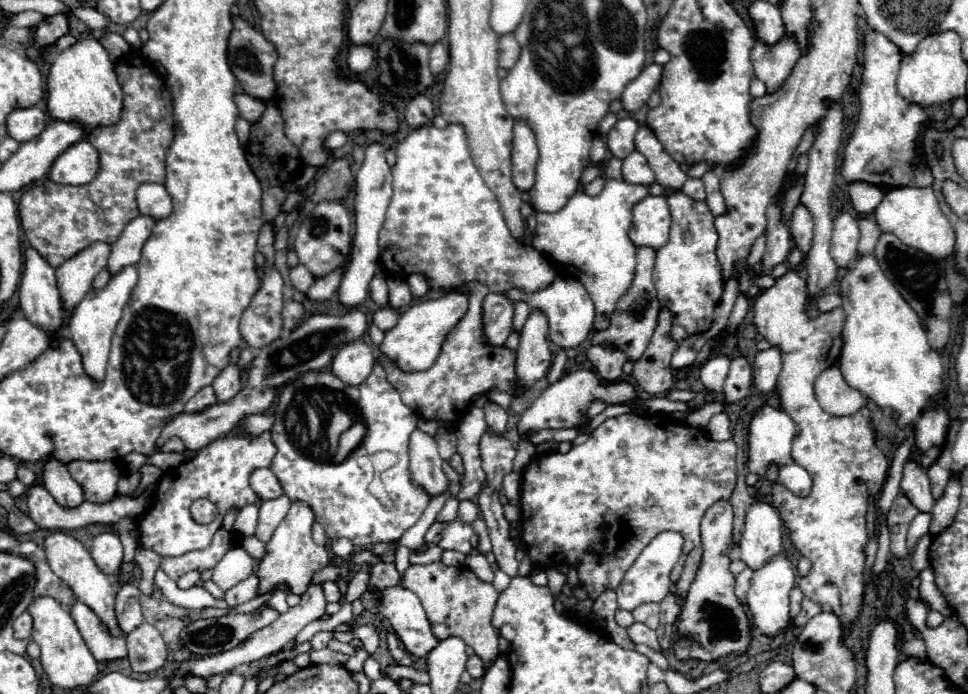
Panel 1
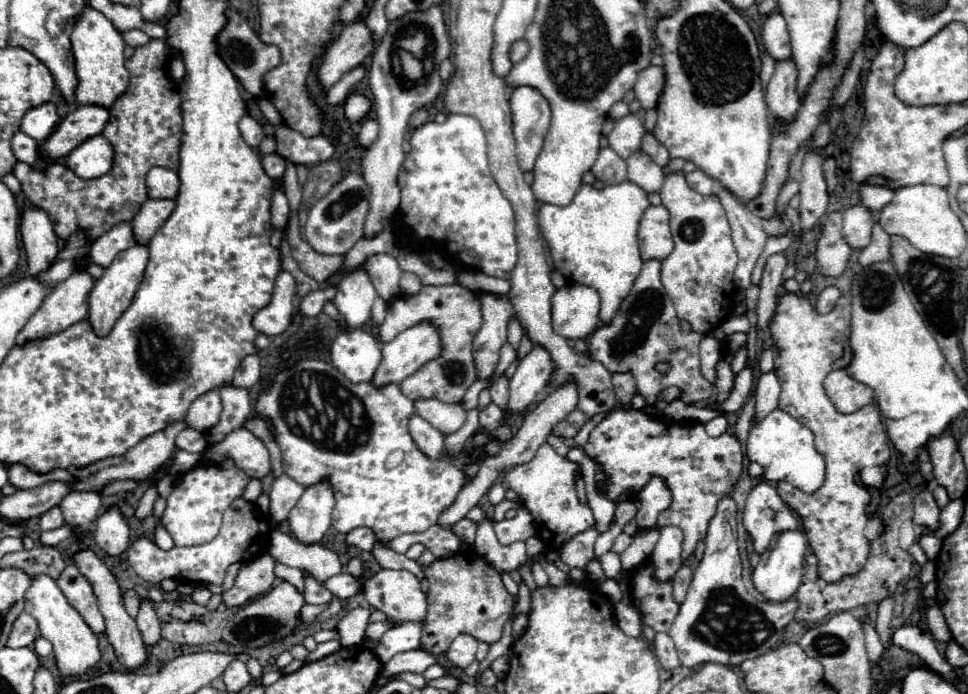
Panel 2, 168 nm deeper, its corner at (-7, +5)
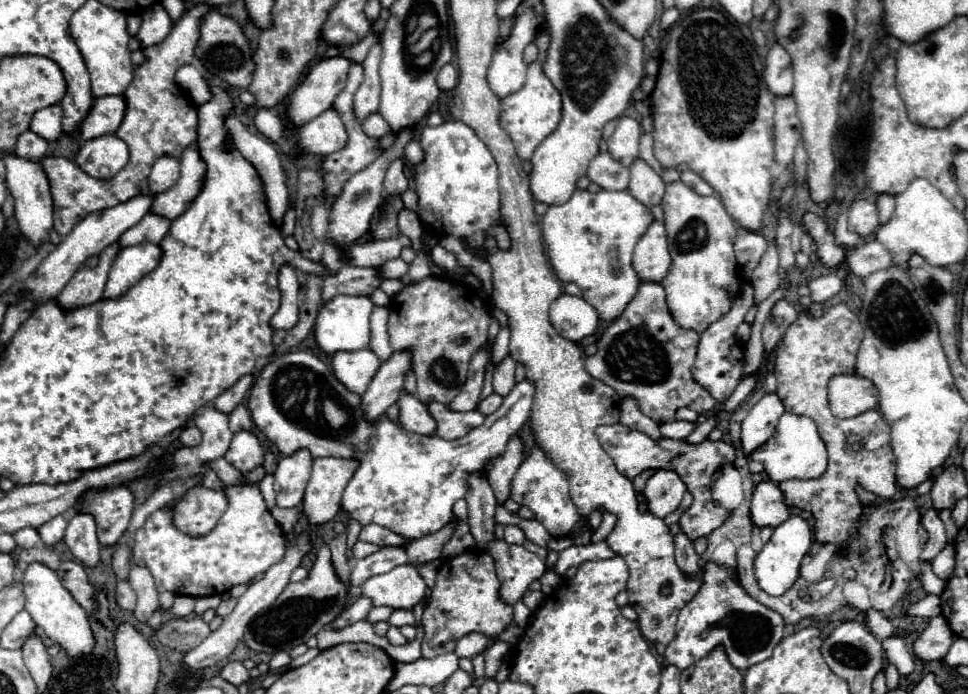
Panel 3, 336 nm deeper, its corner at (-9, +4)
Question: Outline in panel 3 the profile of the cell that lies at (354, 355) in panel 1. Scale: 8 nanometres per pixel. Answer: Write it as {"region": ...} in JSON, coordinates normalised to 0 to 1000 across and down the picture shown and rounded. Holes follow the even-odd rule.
{"region":[[[371,504],[371,507],[348,507],[342,519],[344,536],[348,548],[367,568],[375,568],[385,548],[389,530],[394,527],[392,516],[381,504]]]}

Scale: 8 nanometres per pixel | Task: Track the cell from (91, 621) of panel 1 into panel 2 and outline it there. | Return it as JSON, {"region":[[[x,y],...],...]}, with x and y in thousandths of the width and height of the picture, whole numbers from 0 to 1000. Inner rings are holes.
{"region":[[[69,814],[63,831],[59,834],[59,843],[63,846],[65,857],[71,863],[71,869],[80,878],[80,883],[86,889],[86,895],[94,903],[98,915],[108,912],[106,886],[102,883],[100,863],[94,852],[94,843],[88,837],[88,831],[82,826],[77,814]]]}

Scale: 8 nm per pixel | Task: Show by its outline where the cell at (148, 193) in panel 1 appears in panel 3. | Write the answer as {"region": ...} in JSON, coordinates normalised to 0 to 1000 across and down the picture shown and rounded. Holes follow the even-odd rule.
{"region":[[[166,225],[154,251],[154,271],[158,280],[175,274],[185,256],[185,231],[179,225]]]}

